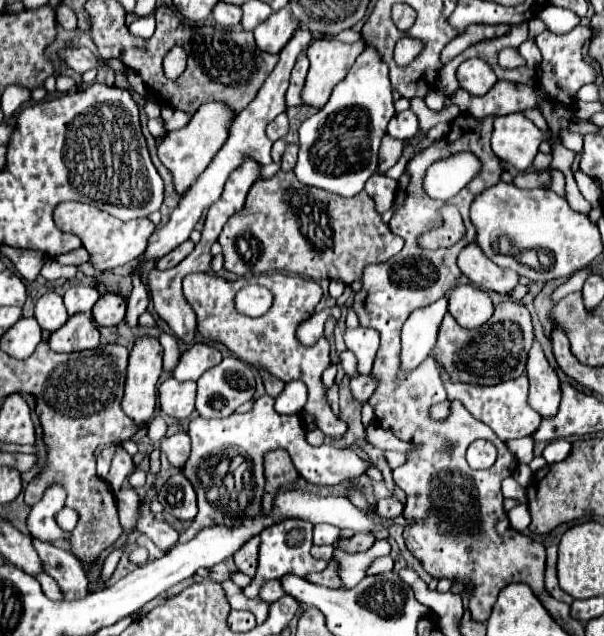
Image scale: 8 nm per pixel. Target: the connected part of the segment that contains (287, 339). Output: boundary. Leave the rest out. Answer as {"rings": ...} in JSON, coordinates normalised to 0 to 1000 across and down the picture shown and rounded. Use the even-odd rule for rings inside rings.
{"rings":[[[318,429],[305,439],[305,467],[311,480],[321,486],[328,498],[328,524],[351,536],[364,539],[374,549],[381,549],[391,561],[404,564],[417,577],[437,577],[454,593],[467,596],[470,602],[483,596],[497,596],[510,608],[510,631],[503,637],[503,646],[513,653],[523,653],[526,675],[546,687],[566,687],[573,681],[573,665],[566,665],[546,643],[533,605],[533,586],[546,577],[546,539],[540,530],[526,533],[517,546],[507,546],[493,536],[490,517],[503,505],[510,505],[520,495],[520,486],[526,473],[533,470],[533,451],[520,439],[503,436],[480,436],[467,429],[450,432],[424,432],[424,436],[394,436],[387,442],[377,442],[371,436],[361,436],[354,429]],[[407,448],[434,448],[447,454],[454,464],[450,483],[444,486],[444,495],[434,498],[411,498],[391,489],[387,467],[391,461]]]}

